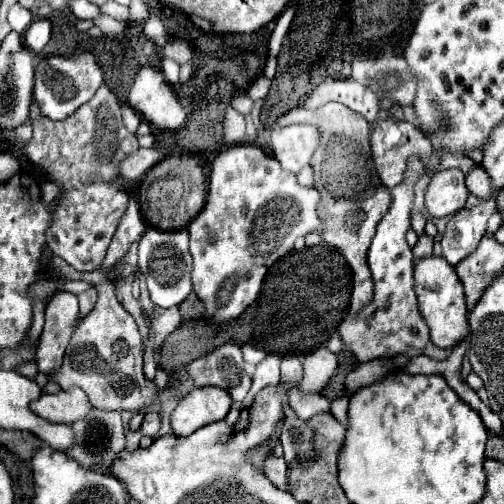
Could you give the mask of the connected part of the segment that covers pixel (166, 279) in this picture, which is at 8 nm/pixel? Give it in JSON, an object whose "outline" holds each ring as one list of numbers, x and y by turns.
{"outline":[[148,228,140,240,138,248,138,266,148,282,150,300,160,308,172,308,186,300,192,292,190,270,192,270,192,256,188,252,188,232,186,230,158,230]]}

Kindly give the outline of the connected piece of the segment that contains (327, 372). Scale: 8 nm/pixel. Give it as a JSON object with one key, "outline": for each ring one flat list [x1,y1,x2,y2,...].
{"outline":[[318,348,316,352,304,358,304,382,300,384,302,392,308,388,308,382,318,382,318,394,328,386,330,378,336,374,338,356,326,348]]}

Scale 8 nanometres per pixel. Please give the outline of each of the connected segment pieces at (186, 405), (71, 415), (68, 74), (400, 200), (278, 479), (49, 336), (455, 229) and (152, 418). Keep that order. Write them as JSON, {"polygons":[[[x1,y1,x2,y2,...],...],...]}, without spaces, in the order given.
{"polygons":[[[216,386,194,388,174,408,170,422,176,436,188,436,198,428,222,420,232,406,228,392]],[[80,388,60,390,58,394,42,394,32,404,32,412,54,424,72,424,86,418,90,402]],[[76,50,72,58,50,56,38,60,34,100,38,102,46,118,64,120,72,112,76,112,84,102,88,102,88,98,92,98,100,86,102,86,102,70,98,68,94,56,86,50]],[[412,156,408,162,404,182,390,190,392,194,390,210,378,224,378,232,368,250,368,266,374,280,372,302,364,306,362,312,348,314,338,326,338,334,342,338,344,350,350,352,356,364,364,364,376,358,394,358,400,354,414,358,414,356,424,354,424,348,430,342,430,332,418,312,418,302,412,288,414,256,404,238,406,230,410,228,410,210,412,210,412,200,414,200,412,186,420,180,422,172,424,172,424,164,418,160,418,156]],[[270,454,266,460,262,460,262,468,266,472,266,476,280,488,280,490,286,490,290,492,288,488,288,476,286,476,286,462,284,458,278,458,276,454]],[[65,290,55,293,46,308,46,324,34,356,42,374,48,374,52,368,62,364,62,354,78,322,80,310,77,296]],[[484,200,474,208,464,208,450,218,442,234,442,254,456,266,470,252,476,250,480,238,486,234,486,222,496,212,496,200]],[[148,412,140,430,146,434,146,436,156,436,158,430,160,430,160,412]]]}

